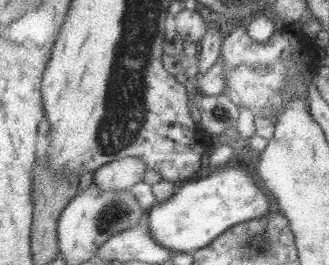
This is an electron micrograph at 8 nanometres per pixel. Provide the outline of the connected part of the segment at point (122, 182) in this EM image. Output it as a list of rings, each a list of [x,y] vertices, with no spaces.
[[[127,157],[96,170],[95,186],[103,191],[131,190],[145,179],[149,166],[140,157]]]

